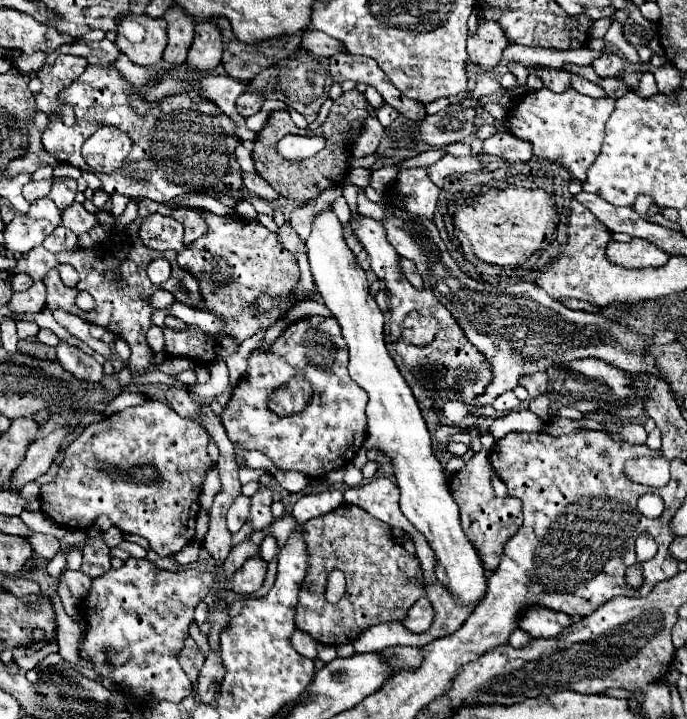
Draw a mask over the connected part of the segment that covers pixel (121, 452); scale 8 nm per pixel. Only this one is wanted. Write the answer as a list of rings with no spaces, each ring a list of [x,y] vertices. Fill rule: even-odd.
[[[147,401],[137,407],[129,407],[121,413],[115,413],[107,419],[101,419],[99,423],[87,425],[81,435],[65,449],[65,459],[59,465],[59,473],[55,475],[53,483],[47,483],[41,487],[41,511],[55,519],[61,527],[71,529],[87,529],[95,523],[97,517],[107,515],[117,529],[123,533],[133,533],[149,541],[151,549],[159,557],[169,557],[181,551],[187,543],[195,537],[195,517],[199,509],[193,509],[199,489],[201,489],[201,477],[197,477],[197,469],[209,469],[213,465],[209,453],[207,453],[209,435],[201,423],[179,417],[167,403],[161,401]],[[101,461],[105,461],[111,467],[129,467],[129,465],[151,465],[159,471],[163,478],[161,485],[147,487],[147,485],[135,485],[127,481],[115,481],[103,475]]]

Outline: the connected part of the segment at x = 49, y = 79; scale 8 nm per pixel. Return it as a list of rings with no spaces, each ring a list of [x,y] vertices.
[[[59,55],[57,61],[53,65],[45,65],[41,67],[41,71],[37,71],[39,81],[43,83],[41,91],[35,93],[35,101],[37,107],[41,107],[45,113],[55,111],[55,101],[59,91],[75,81],[87,67],[87,59],[85,57],[77,57],[77,55]]]

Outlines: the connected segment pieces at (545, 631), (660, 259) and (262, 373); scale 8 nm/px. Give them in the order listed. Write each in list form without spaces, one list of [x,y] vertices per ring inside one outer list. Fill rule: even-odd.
[[[535,607],[535,611],[527,611],[527,619],[523,619],[521,629],[535,635],[537,639],[553,639],[571,627],[571,623],[573,619],[567,613]]]
[[[631,239],[629,243],[613,241],[607,245],[607,259],[613,265],[641,269],[641,267],[661,267],[667,263],[669,255],[643,239]]]
[[[313,315],[313,317],[303,317],[297,323],[289,325],[269,349],[255,349],[249,355],[247,373],[237,383],[221,419],[233,443],[241,443],[245,449],[261,451],[273,461],[277,469],[299,471],[317,479],[331,471],[343,469],[347,463],[353,461],[357,451],[363,447],[367,437],[365,405],[367,405],[367,393],[347,373],[347,345],[341,335],[341,327],[337,319]],[[295,375],[301,375],[311,383],[313,395],[301,413],[281,417],[269,409],[269,399],[281,385],[285,385]]]

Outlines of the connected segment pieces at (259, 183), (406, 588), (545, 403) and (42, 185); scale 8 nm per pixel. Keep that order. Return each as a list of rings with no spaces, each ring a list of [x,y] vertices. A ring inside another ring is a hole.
[[[243,173],[243,179],[245,179],[245,187],[253,193],[253,195],[257,195],[257,197],[261,197],[261,199],[267,199],[267,201],[275,201],[275,199],[279,199],[279,193],[277,191],[273,191],[273,187],[265,181],[265,179],[261,179],[257,173]]]
[[[347,503],[307,521],[305,543],[309,549],[309,573],[299,593],[295,615],[299,631],[309,633],[325,645],[341,645],[353,643],[371,625],[403,621],[407,617],[411,605],[427,595],[423,569],[417,555],[409,555],[391,533],[393,529],[387,523]],[[333,569],[343,571],[347,579],[347,591],[339,603],[325,599],[327,577]]]
[[[541,395],[541,397],[537,397],[537,399],[531,399],[529,411],[533,411],[533,413],[535,413],[537,417],[541,417],[541,419],[547,419],[549,405],[551,405],[551,399],[545,397],[545,395]]]
[[[51,179],[49,181],[29,181],[25,187],[23,187],[23,197],[31,203],[39,197],[45,197],[51,189]]]

